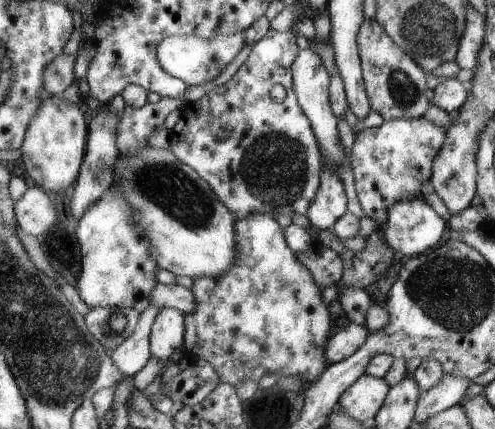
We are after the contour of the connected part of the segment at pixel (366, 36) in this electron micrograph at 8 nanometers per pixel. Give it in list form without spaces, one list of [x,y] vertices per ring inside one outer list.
[[[363,19],[358,34],[355,35],[355,40],[362,81],[372,110],[377,112],[384,121],[421,117],[421,114],[431,104],[430,94],[425,92],[425,88],[427,88],[425,86],[425,78],[427,78],[425,70],[375,20]]]

